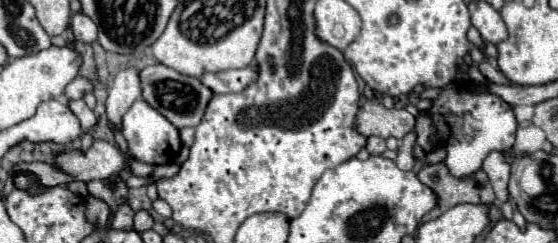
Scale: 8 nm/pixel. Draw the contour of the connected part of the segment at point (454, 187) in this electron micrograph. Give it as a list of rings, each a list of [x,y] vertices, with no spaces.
[[[433,164],[433,166],[423,166],[423,170],[417,176],[437,196],[437,206],[429,214],[423,216],[423,222],[435,220],[447,208],[453,208],[463,202],[471,202],[471,204],[491,204],[493,202],[493,190],[483,170],[475,172],[469,178],[453,178],[447,172],[445,164]]]

